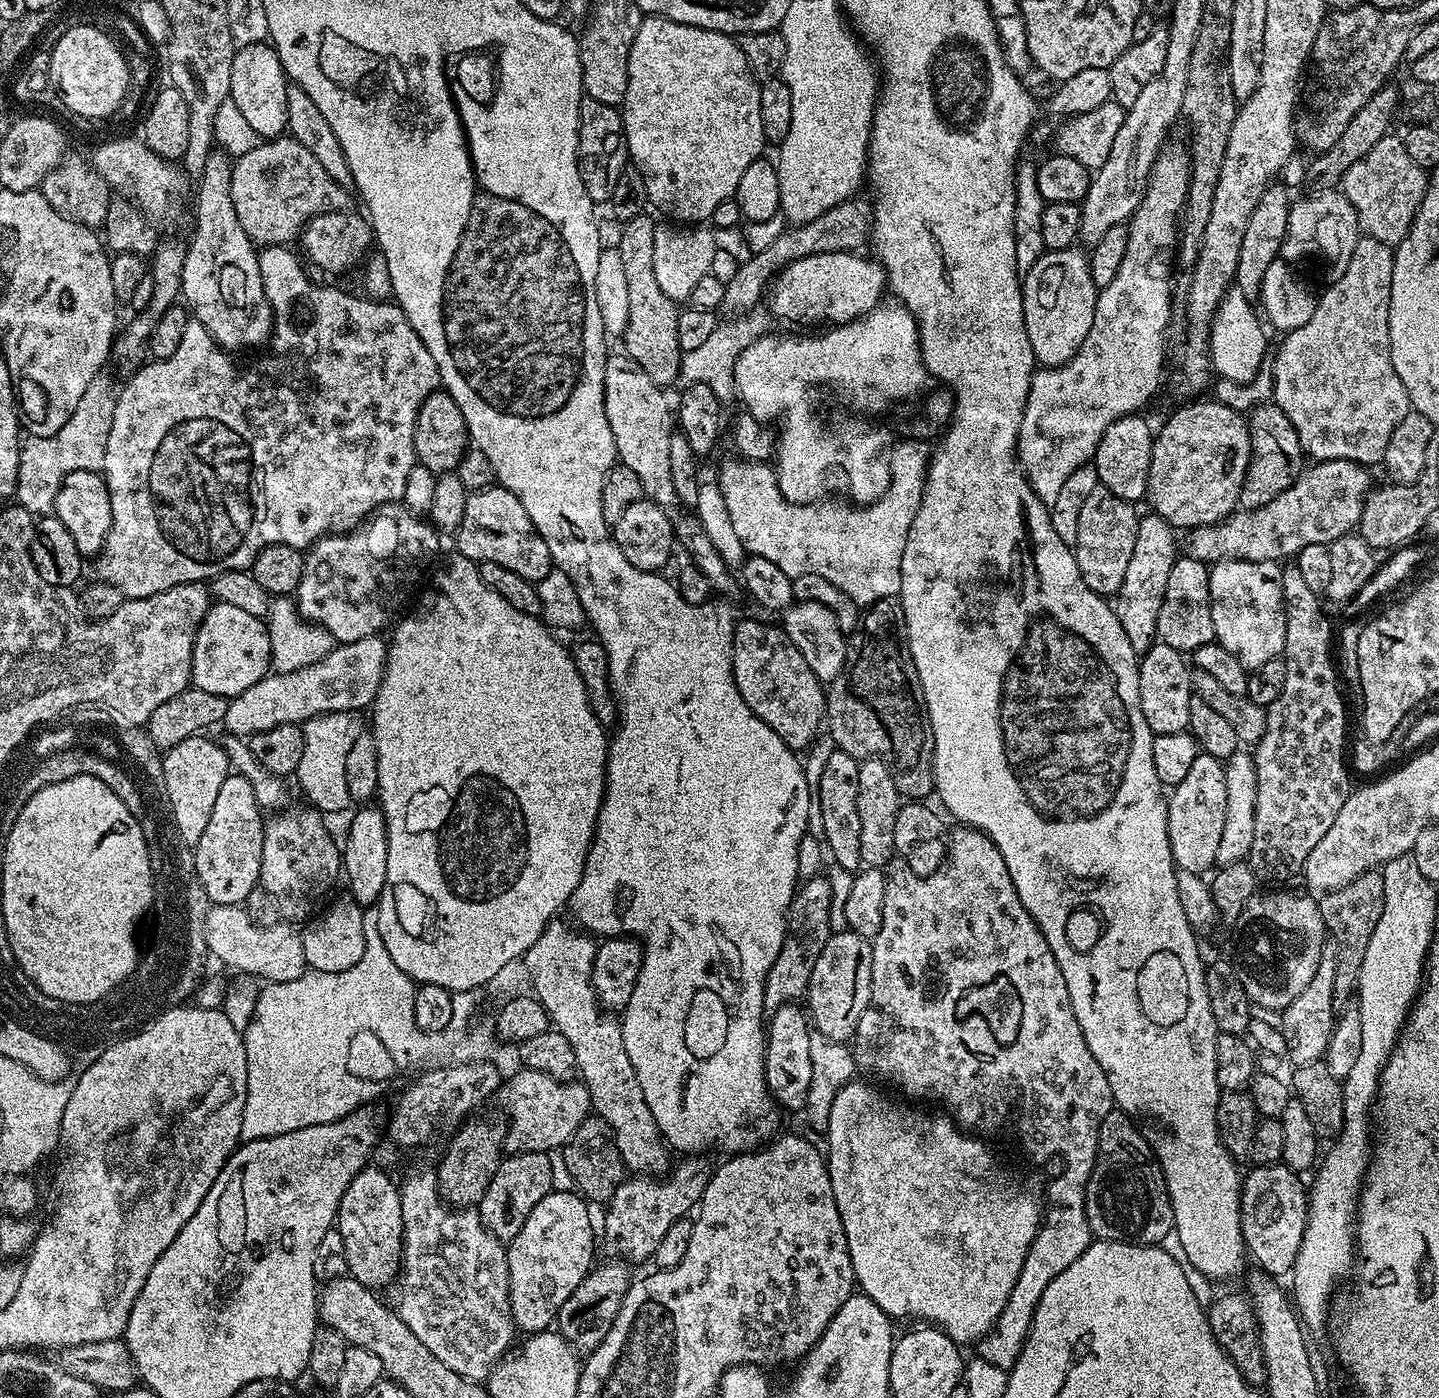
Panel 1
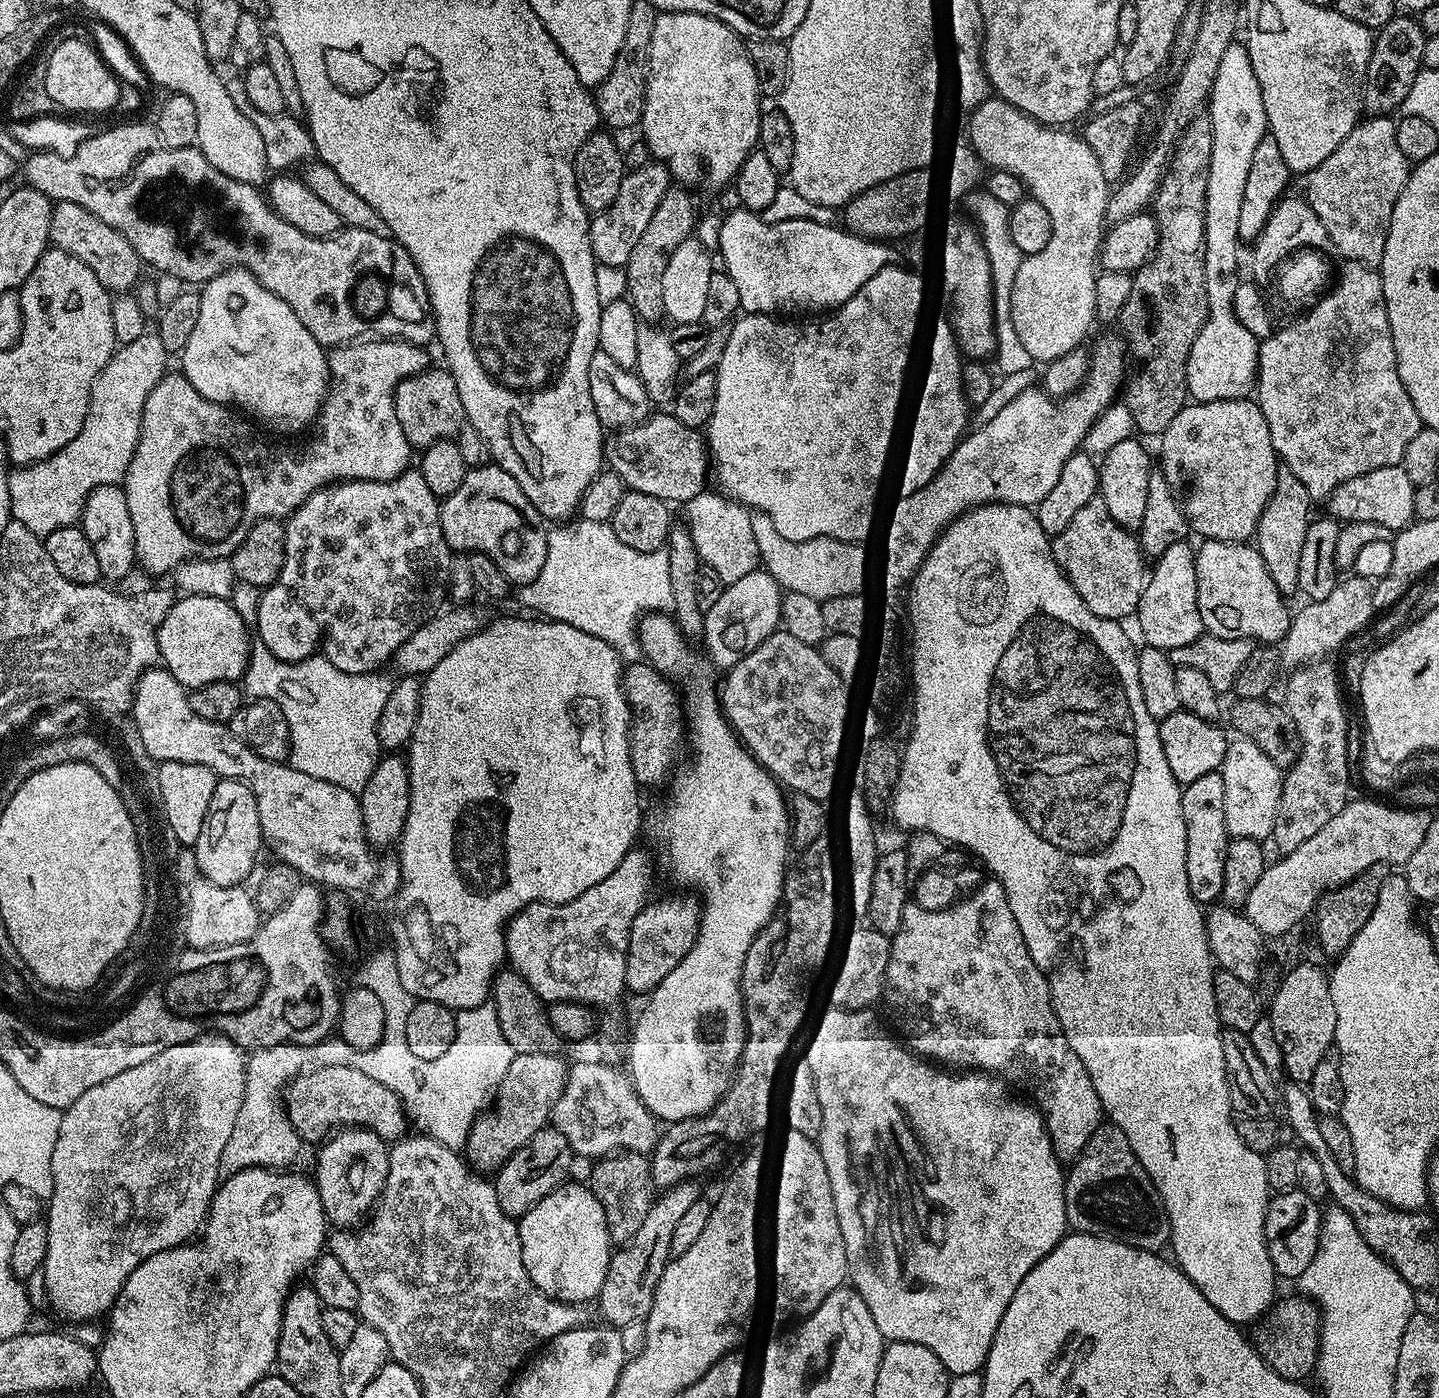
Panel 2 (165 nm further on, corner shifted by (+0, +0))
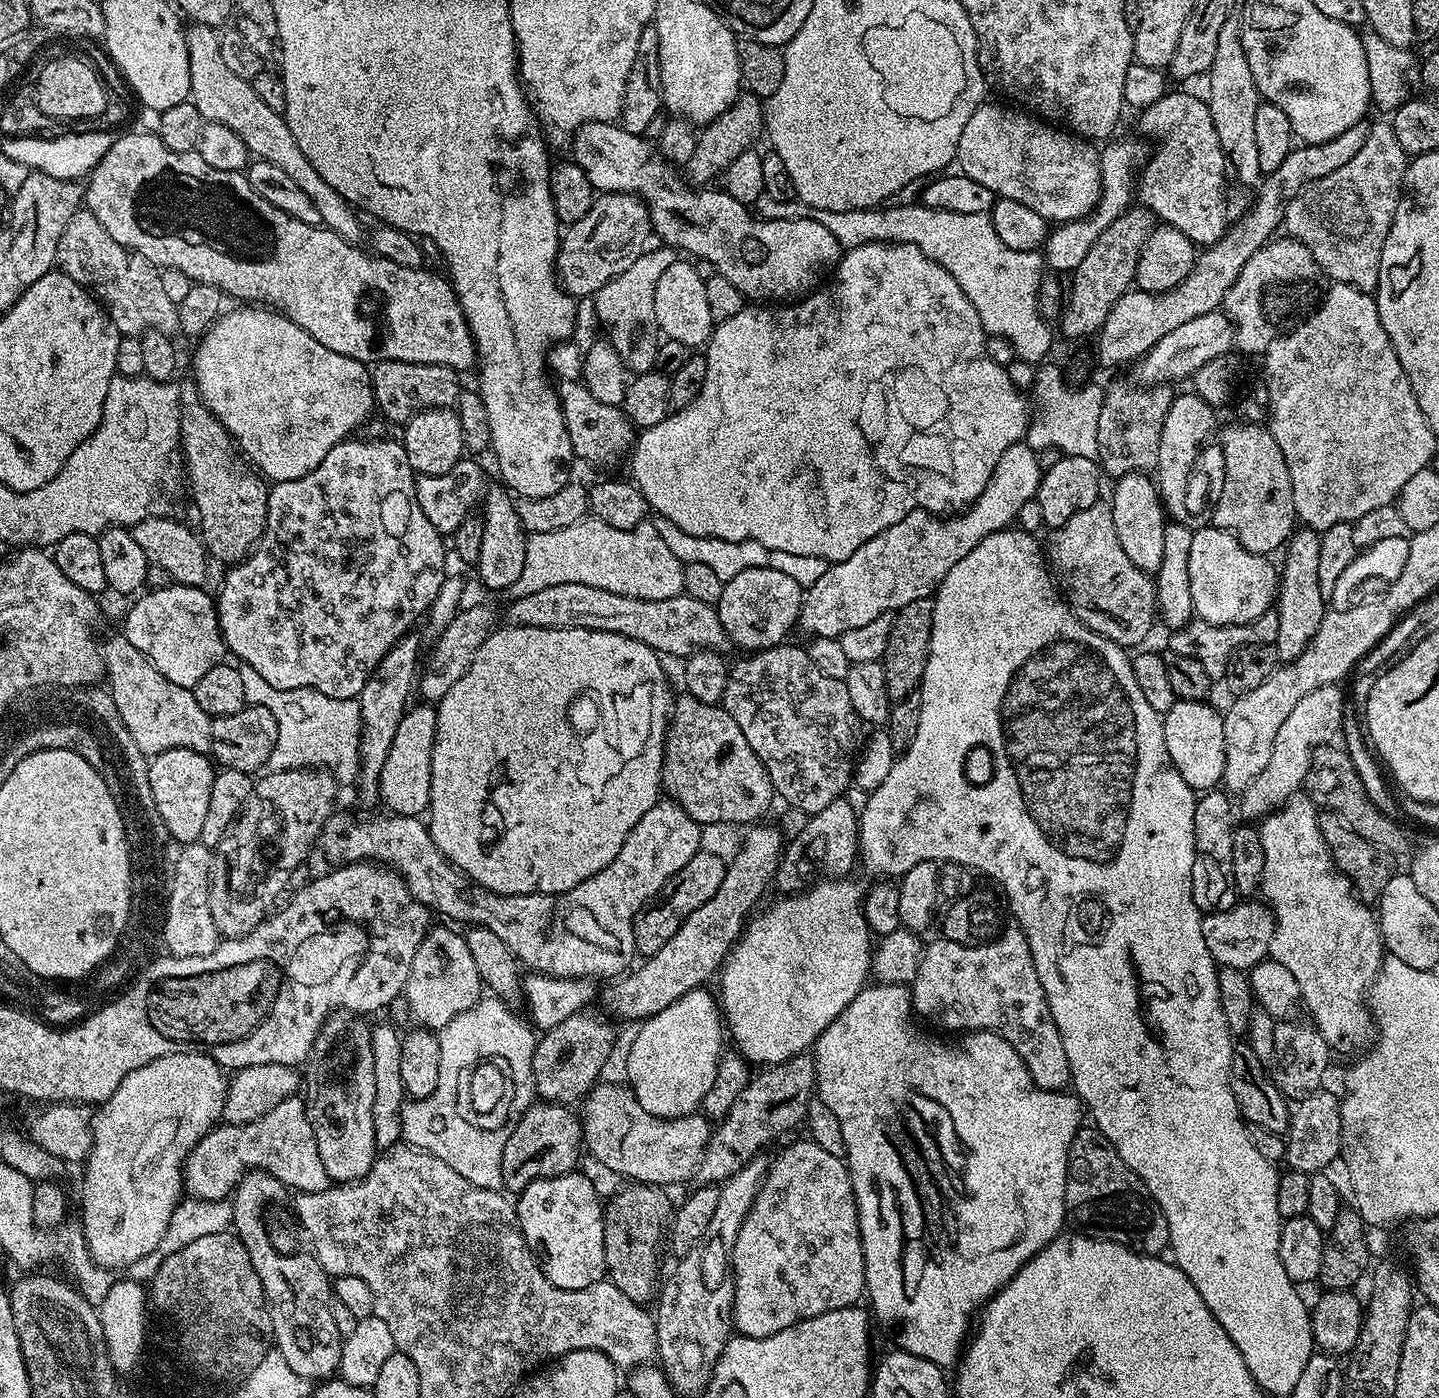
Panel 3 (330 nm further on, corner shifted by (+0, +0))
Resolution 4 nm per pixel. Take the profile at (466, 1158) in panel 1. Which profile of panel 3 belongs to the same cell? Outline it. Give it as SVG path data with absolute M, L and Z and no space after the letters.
M585 1010L570 1014L570 1018L566 1018L566 1022L558 1022L558 1026L547 1029L537 1039L536 1053L532 1059L532 1072L536 1076L536 1096L541 1101L565 1106L575 1105L575 1100L583 1101L603 1077L606 1058L610 1058L618 1032L615 1027L612 1029L607 1024L609 1021L603 1015L600 1015L601 1017L591 1016L590 1013L591 1011Z

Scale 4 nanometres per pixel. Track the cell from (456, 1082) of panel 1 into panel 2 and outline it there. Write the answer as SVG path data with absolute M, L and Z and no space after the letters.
M331 1063L324 1064L321 1068L309 1067L288 1081L283 1089L282 1107L288 1120L294 1126L294 1130L300 1135L301 1141L308 1143L309 1140L313 1146L319 1145L329 1133L339 1128L367 1128L369 1132L380 1136L380 1139L385 1142L395 1142L401 1139L405 1135L404 1108L400 1105L395 1090L388 1088L392 1086L373 1076L372 1073L363 1072L361 1068L351 1064Z

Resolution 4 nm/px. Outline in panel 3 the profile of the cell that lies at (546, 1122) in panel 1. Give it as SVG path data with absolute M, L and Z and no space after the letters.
M620 1082L597 1083L582 1107L583 1143L587 1151L603 1165L610 1166L620 1177L637 1184L661 1186L680 1184L695 1177L710 1135L707 1116L693 1114L680 1116L676 1120L660 1120L642 1110L631 1088Z

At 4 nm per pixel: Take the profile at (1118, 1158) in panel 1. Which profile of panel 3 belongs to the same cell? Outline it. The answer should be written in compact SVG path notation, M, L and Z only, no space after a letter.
M1082 1126L1074 1134L1068 1151L1068 1173L1066 1174L1066 1198L1064 1207L1067 1215L1076 1219L1076 1224L1085 1236L1097 1236L1100 1240L1109 1240L1127 1248L1133 1248L1144 1256L1158 1256L1159 1251L1168 1242L1168 1223L1166 1214L1158 1206L1158 1202L1146 1190L1144 1183L1118 1158L1114 1146L1094 1126Z

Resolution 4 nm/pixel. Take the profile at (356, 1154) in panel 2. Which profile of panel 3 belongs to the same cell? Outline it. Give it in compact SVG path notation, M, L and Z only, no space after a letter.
M333 1014L322 1026L318 1038L302 1068L302 1099L306 1118L310 1118L314 1138L318 1142L318 1158L326 1168L329 1181L355 1182L363 1180L376 1161L378 1149L374 1142L374 1054L372 1028L364 1025L359 1015Z

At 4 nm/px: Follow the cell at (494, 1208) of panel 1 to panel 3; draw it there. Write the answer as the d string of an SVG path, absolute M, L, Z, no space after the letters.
M533 1102L520 1115L518 1126L506 1138L506 1150L502 1150L502 1185L509 1193L518 1194L535 1180L564 1176L579 1165L584 1129L581 1117L572 1111L562 1104Z

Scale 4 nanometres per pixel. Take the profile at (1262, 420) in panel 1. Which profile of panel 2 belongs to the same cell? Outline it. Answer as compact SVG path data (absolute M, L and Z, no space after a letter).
M1281 467L1276 473L1274 494L1267 503L1266 510L1262 512L1262 518L1258 520L1254 544L1260 550L1262 562L1266 562L1266 570L1270 570L1270 578L1274 578L1274 586L1278 586L1280 595L1285 598L1297 595L1300 586L1298 566L1301 565L1306 530L1314 516L1312 508L1314 502L1306 486L1302 486L1302 482L1298 482L1298 478L1294 478L1288 468Z

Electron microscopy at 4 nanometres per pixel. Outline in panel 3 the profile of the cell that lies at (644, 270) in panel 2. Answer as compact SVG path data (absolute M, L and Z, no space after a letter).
M747 90L741 91L735 102L718 118L714 118L710 123L703 125L699 129L696 137L694 152L686 165L688 171L687 179L696 186L708 186L712 179L719 177L724 169L738 158L738 154L749 151L752 144L759 136L765 135L764 130L764 106L765 101Z

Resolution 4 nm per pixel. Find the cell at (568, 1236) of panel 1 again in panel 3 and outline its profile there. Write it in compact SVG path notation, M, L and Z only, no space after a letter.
M573 1170L564 1176L551 1176L530 1182L518 1193L515 1201L516 1217L528 1248L536 1255L540 1269L556 1288L562 1290L582 1290L605 1279L604 1267L604 1204L602 1197L594 1190L589 1178L579 1170Z

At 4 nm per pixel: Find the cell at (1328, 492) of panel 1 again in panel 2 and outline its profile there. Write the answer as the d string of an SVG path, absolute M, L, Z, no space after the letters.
M1400 464L1382 466L1378 470L1370 470L1370 474L1362 474L1338 486L1328 497L1326 507L1341 522L1378 522L1378 526L1386 526L1395 534L1413 523L1417 515L1416 492L1417 485L1410 482L1410 474L1406 474L1404 467Z

